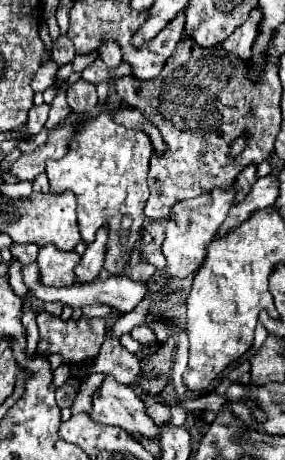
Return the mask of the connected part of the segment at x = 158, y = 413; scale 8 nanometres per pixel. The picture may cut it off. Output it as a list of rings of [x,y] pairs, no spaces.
[[[153,403],[147,407],[147,413],[151,415],[151,419],[157,423],[157,425],[165,425],[171,421],[171,413],[169,413],[169,407],[163,405],[163,403]]]

